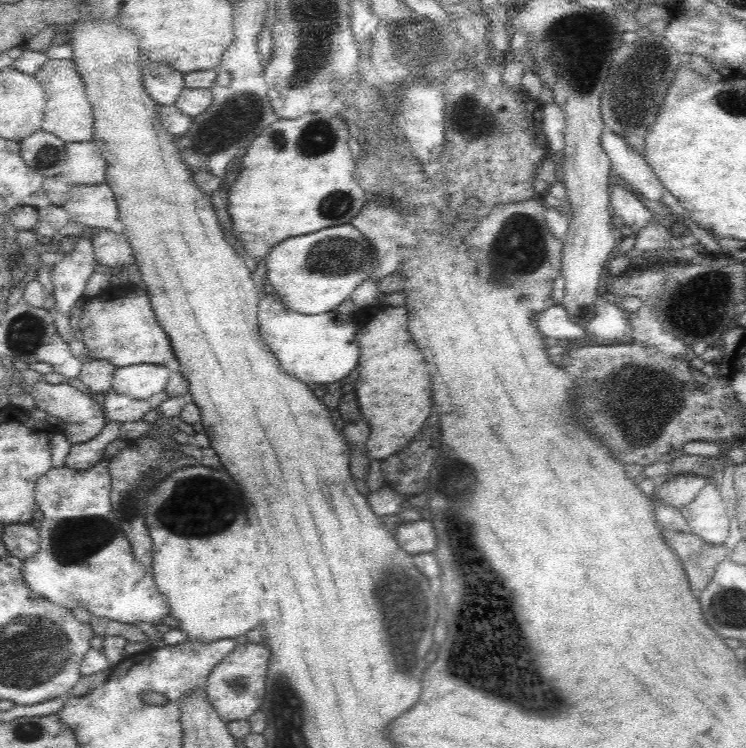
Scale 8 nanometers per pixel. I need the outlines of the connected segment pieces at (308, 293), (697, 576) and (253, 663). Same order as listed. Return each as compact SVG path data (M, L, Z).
M352 224L328 226L310 234L286 238L266 256L267 279L286 308L300 314L324 314L338 308L376 268L376 251Z
M661 527L664 542L678 555L692 590L698 595L706 586L716 566L729 555L724 545L713 545L690 532L668 530Z
M250 640L246 644L238 644L205 678L203 687L206 697L214 705L224 722L247 720L260 708L266 685L268 656L270 656L270 650L266 646L265 642L252 644Z

